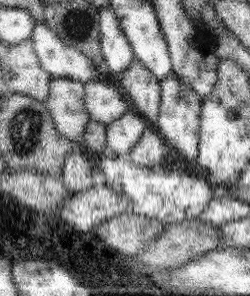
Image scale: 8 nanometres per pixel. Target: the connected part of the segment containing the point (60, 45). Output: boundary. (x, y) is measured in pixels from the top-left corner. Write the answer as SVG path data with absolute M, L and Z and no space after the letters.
M47 23L34 24L30 40L41 66L52 78L68 78L86 83L106 77L106 73L98 70L84 53L74 45L66 45Z

